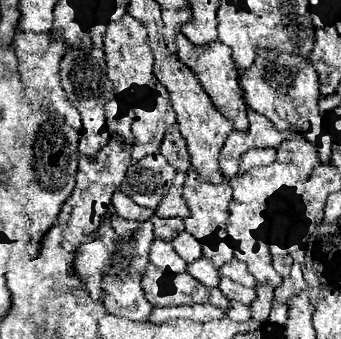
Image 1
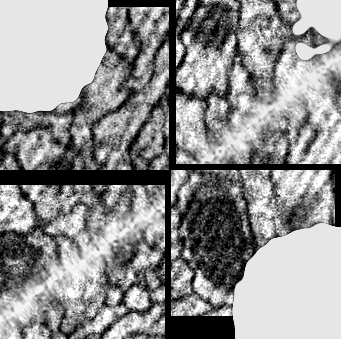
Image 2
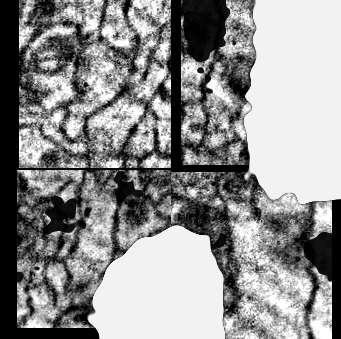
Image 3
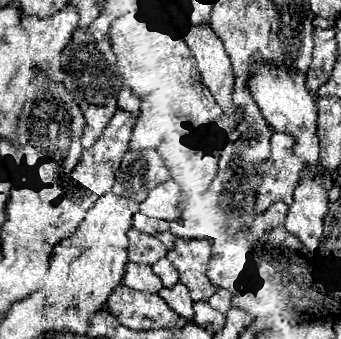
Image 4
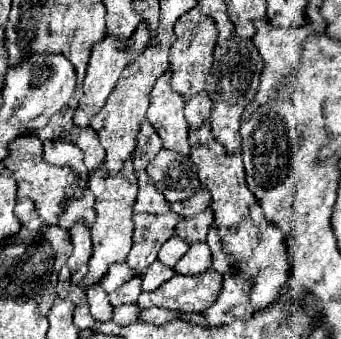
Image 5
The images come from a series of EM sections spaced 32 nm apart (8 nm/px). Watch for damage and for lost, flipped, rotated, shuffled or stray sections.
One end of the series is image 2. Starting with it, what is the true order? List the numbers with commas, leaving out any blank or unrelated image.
2, 3, 1, 5, 4

